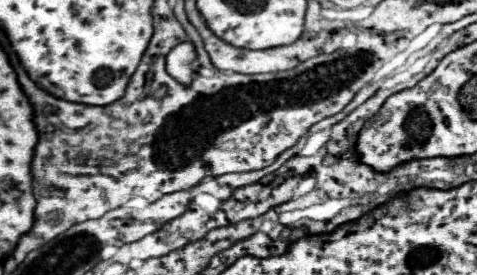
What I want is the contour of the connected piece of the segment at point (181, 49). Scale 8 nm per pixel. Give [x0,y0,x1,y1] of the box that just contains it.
[166,42,196,84]

